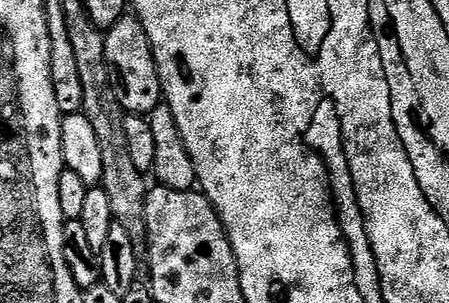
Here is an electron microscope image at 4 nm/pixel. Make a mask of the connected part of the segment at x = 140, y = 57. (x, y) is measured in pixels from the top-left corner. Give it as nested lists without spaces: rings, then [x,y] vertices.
[[[134,16],[119,18],[106,31],[104,43],[106,68],[110,68],[110,84],[114,84],[114,96],[118,96],[118,104],[122,104],[125,114],[151,114],[153,108],[161,105],[162,91],[146,28],[142,28],[142,24]]]

